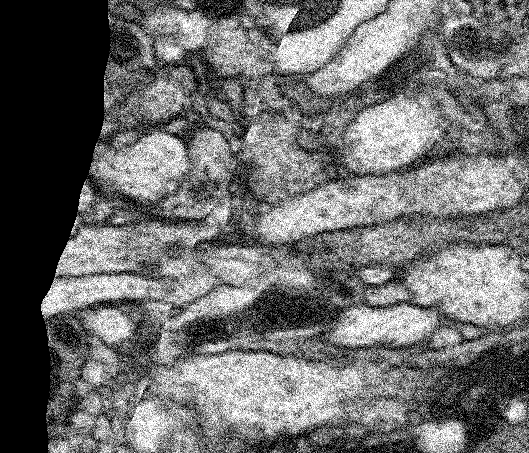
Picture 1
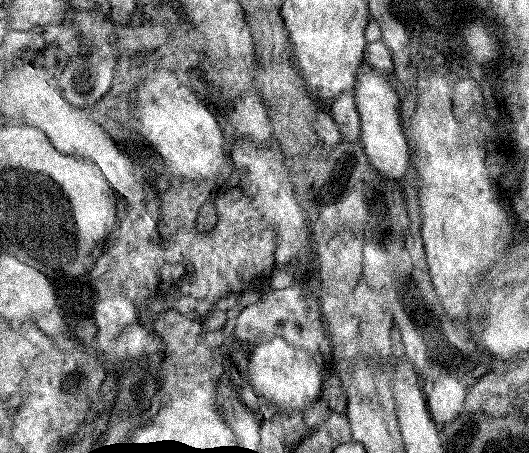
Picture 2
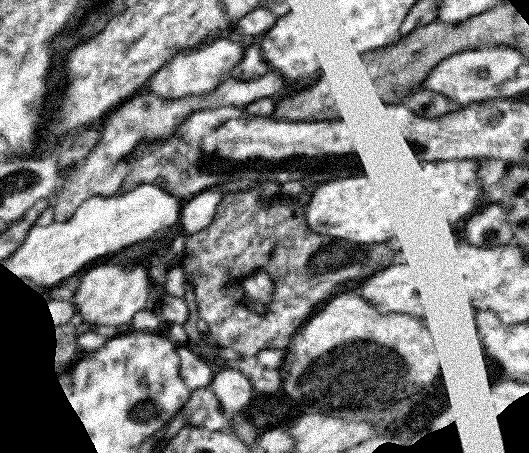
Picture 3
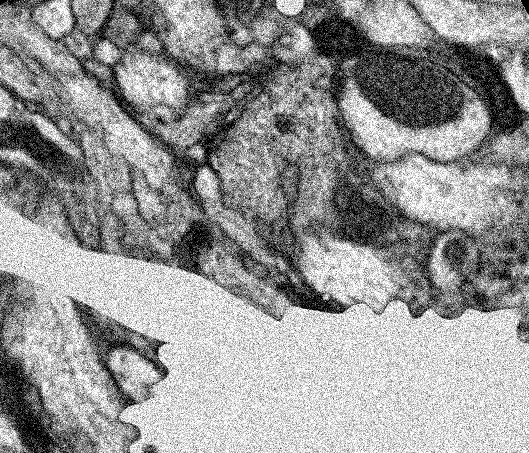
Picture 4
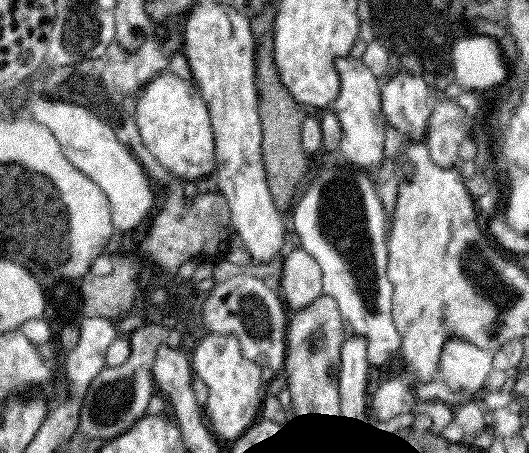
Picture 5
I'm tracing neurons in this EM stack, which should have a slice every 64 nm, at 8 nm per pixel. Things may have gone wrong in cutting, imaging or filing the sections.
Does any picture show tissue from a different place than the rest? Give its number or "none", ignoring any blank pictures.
none

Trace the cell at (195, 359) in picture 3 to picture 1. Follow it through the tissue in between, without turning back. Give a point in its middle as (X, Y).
(162, 99)

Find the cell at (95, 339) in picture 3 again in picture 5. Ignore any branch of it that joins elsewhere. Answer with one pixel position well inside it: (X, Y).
(199, 388)

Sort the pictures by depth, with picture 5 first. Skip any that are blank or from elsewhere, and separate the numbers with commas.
5, 1, 2, 4, 3

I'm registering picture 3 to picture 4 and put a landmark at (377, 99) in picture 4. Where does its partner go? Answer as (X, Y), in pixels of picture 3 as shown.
(325, 357)

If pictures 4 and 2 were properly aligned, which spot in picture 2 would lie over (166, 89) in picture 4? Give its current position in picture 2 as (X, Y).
(276, 356)

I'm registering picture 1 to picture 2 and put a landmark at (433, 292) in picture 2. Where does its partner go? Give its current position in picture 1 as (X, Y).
(203, 353)

